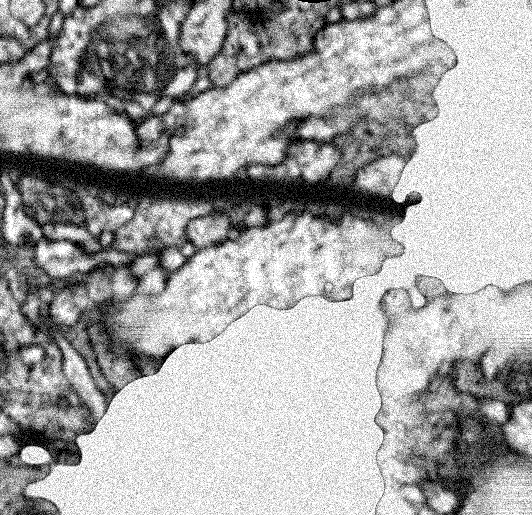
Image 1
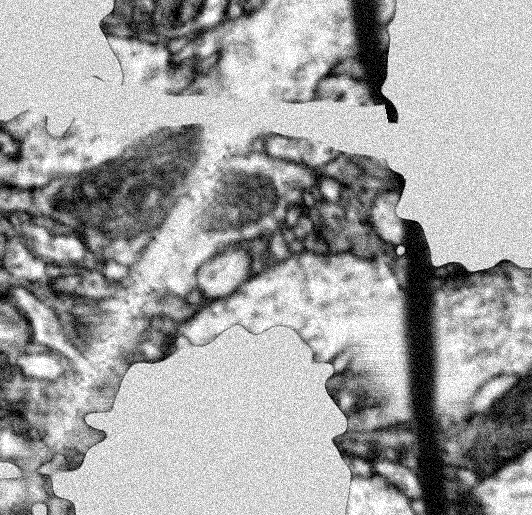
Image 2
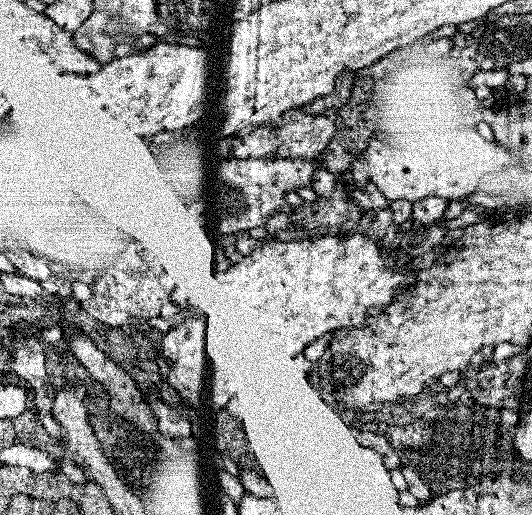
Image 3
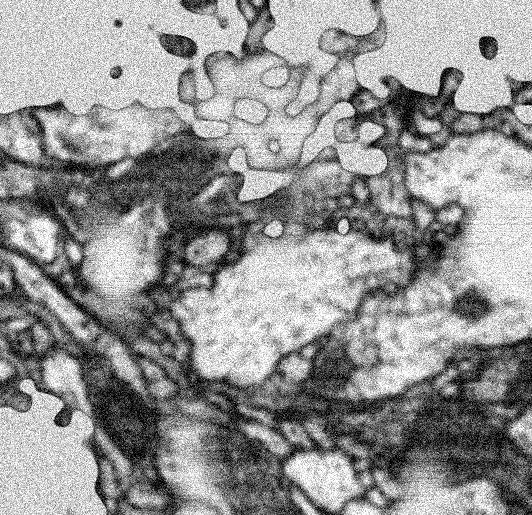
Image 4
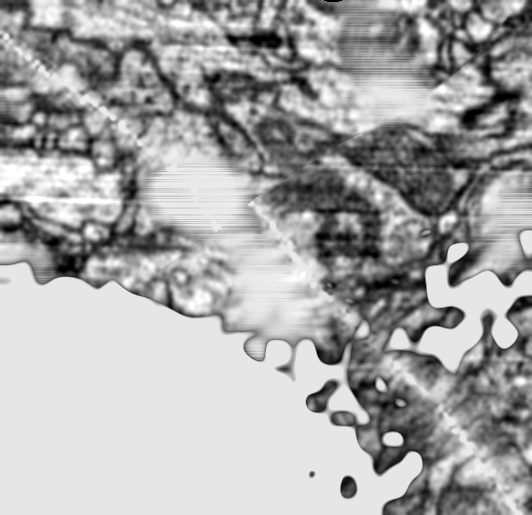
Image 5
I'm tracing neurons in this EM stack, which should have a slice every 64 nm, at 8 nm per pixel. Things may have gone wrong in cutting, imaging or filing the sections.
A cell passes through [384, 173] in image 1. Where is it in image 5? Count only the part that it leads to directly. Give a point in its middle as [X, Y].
[66, 188]

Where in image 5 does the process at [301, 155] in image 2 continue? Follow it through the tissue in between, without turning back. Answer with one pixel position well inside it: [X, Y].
[188, 138]

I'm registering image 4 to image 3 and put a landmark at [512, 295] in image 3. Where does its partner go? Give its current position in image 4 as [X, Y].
[492, 299]

